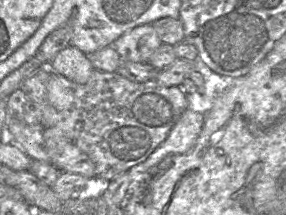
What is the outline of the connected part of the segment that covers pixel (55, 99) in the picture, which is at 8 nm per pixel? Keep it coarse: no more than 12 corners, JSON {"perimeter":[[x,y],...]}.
{"perimeter":[[51,72],[40,124],[110,181],[186,109],[179,86]]}

